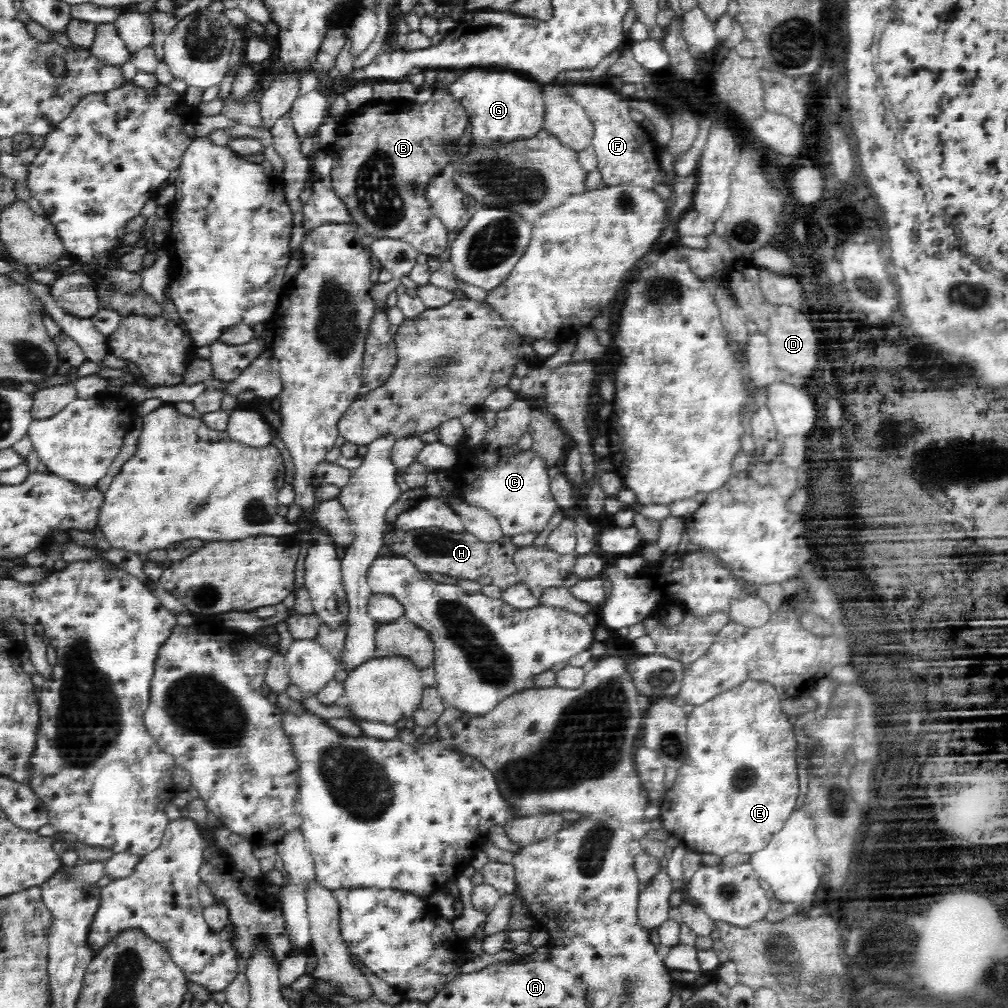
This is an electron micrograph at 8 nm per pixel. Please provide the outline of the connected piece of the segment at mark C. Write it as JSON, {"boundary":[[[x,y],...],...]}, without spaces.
{"boundary":[[[517,398],[515,402],[496,414],[496,424],[489,428],[484,439],[477,446],[468,448],[466,445],[460,452],[460,459],[453,473],[457,494],[469,505],[480,506],[492,516],[498,519],[504,535],[514,536],[518,533],[536,531],[542,532],[548,525],[550,518],[556,512],[557,504],[554,502],[549,489],[548,468],[545,462],[533,451],[515,456],[508,450],[508,445],[515,443],[520,436],[527,432],[531,414],[531,402],[526,399]]]}

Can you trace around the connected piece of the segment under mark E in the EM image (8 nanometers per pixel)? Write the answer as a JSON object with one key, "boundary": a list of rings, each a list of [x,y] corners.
{"boundary":[[[745,680],[742,684],[729,688],[726,692],[721,692],[713,696],[710,700],[696,705],[693,712],[687,716],[686,739],[688,739],[688,756],[684,764],[678,768],[678,776],[674,785],[667,789],[660,806],[660,813],[657,819],[657,825],[663,827],[671,835],[679,838],[687,847],[687,850],[696,851],[698,854],[712,853],[724,857],[733,852],[746,853],[751,855],[758,852],[768,844],[775,832],[780,830],[781,824],[790,816],[790,812],[796,808],[799,791],[799,775],[797,763],[797,740],[792,724],[788,721],[788,716],[782,707],[780,707],[779,694],[777,690],[764,681]]]}

